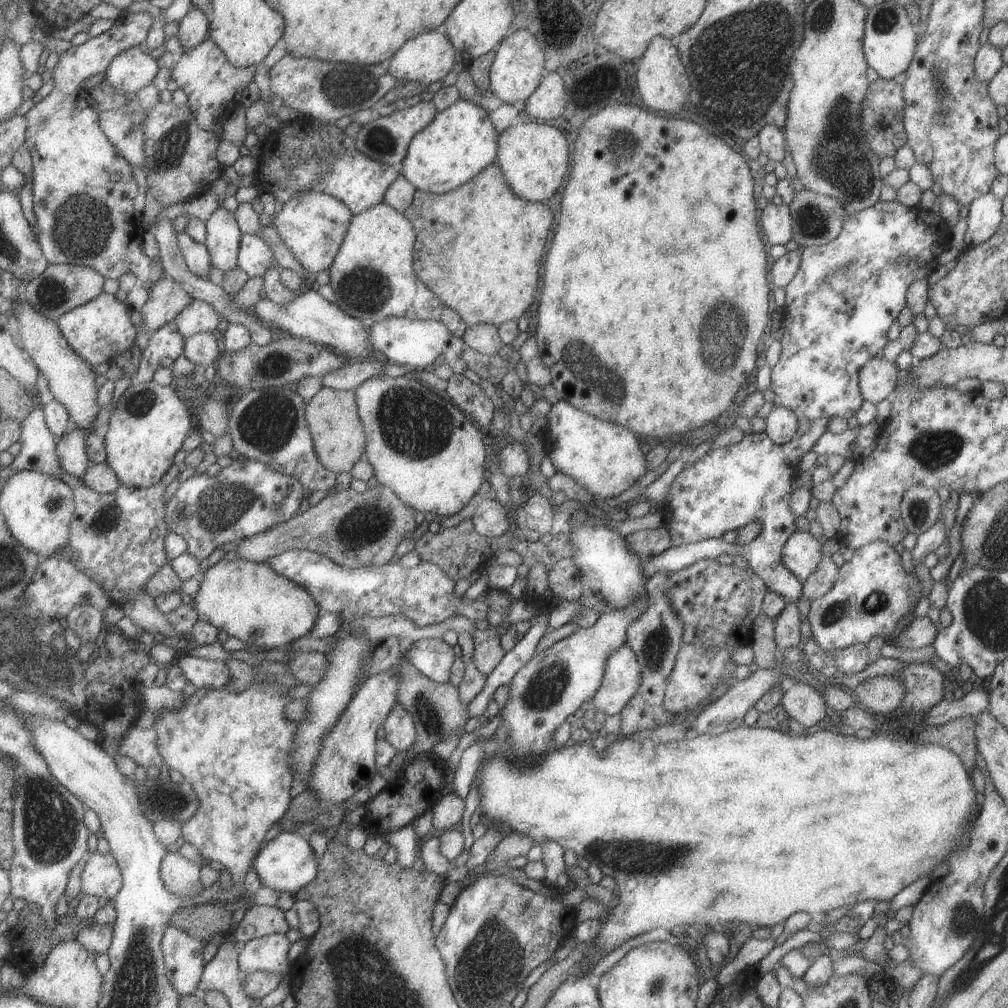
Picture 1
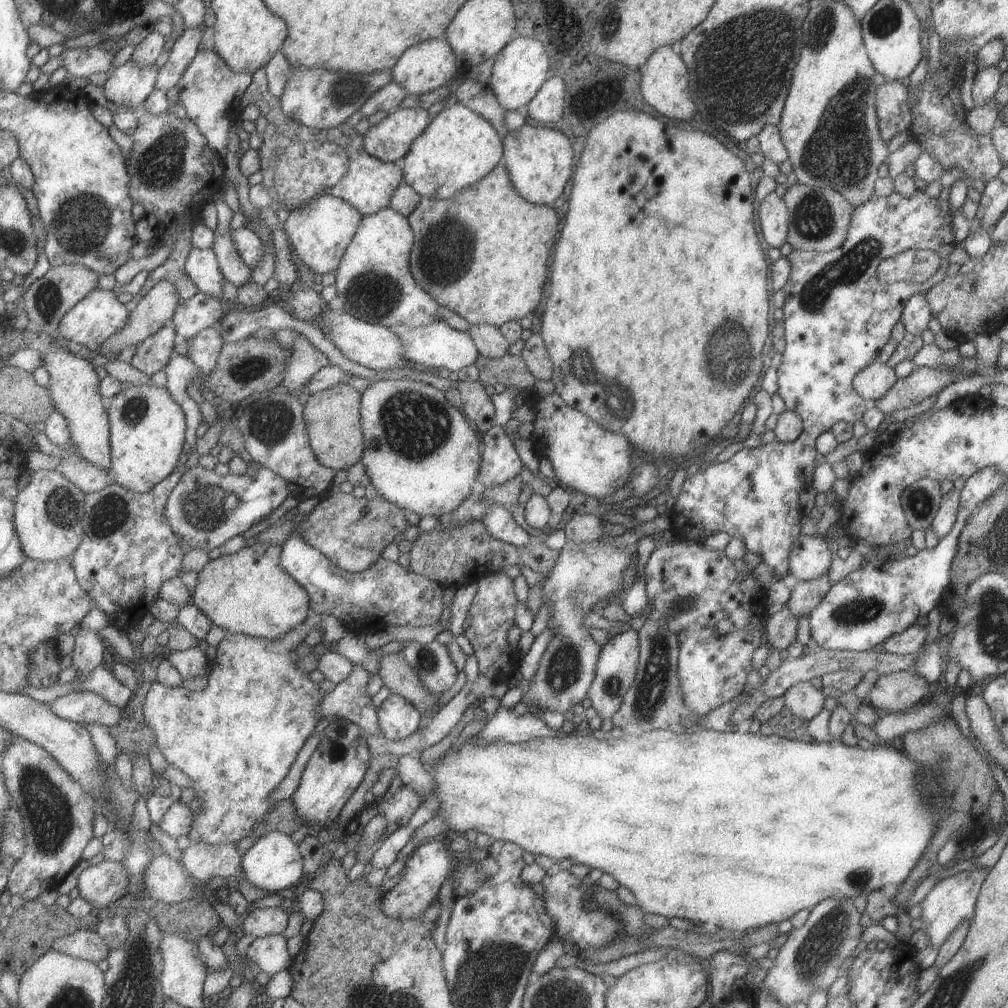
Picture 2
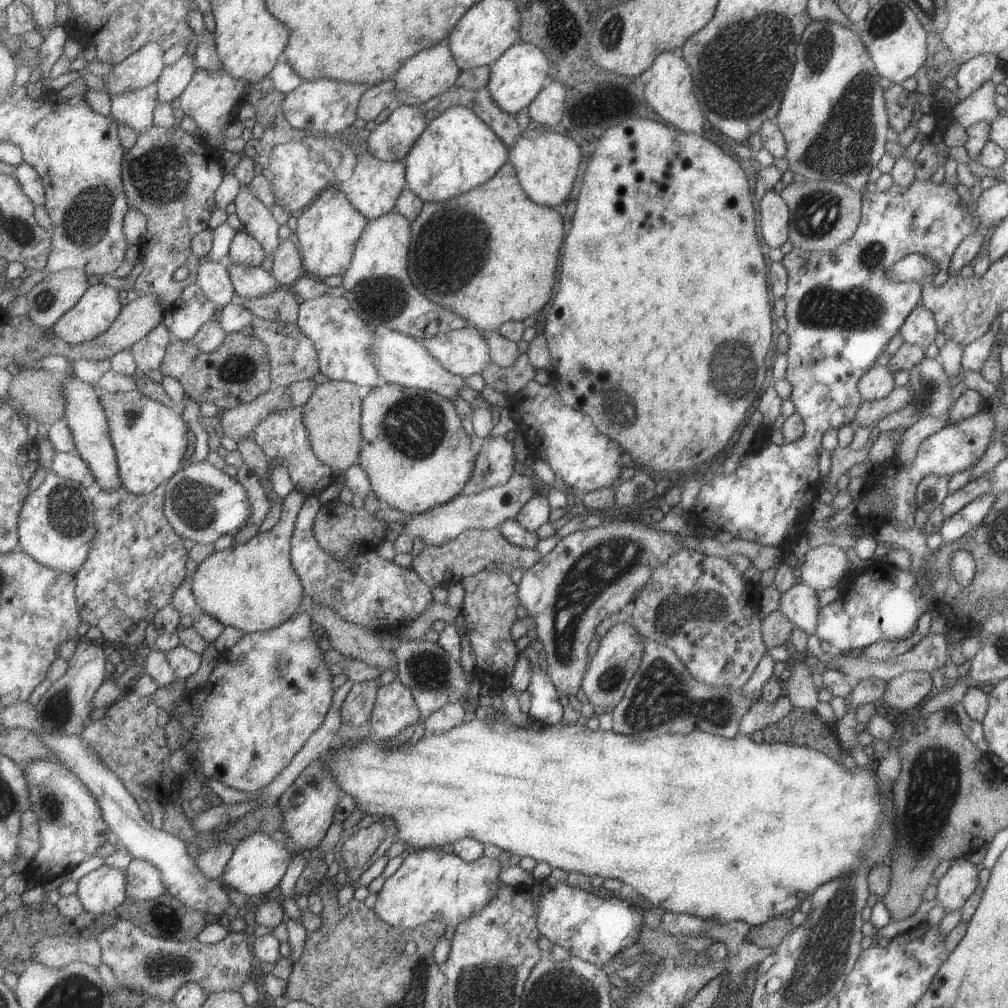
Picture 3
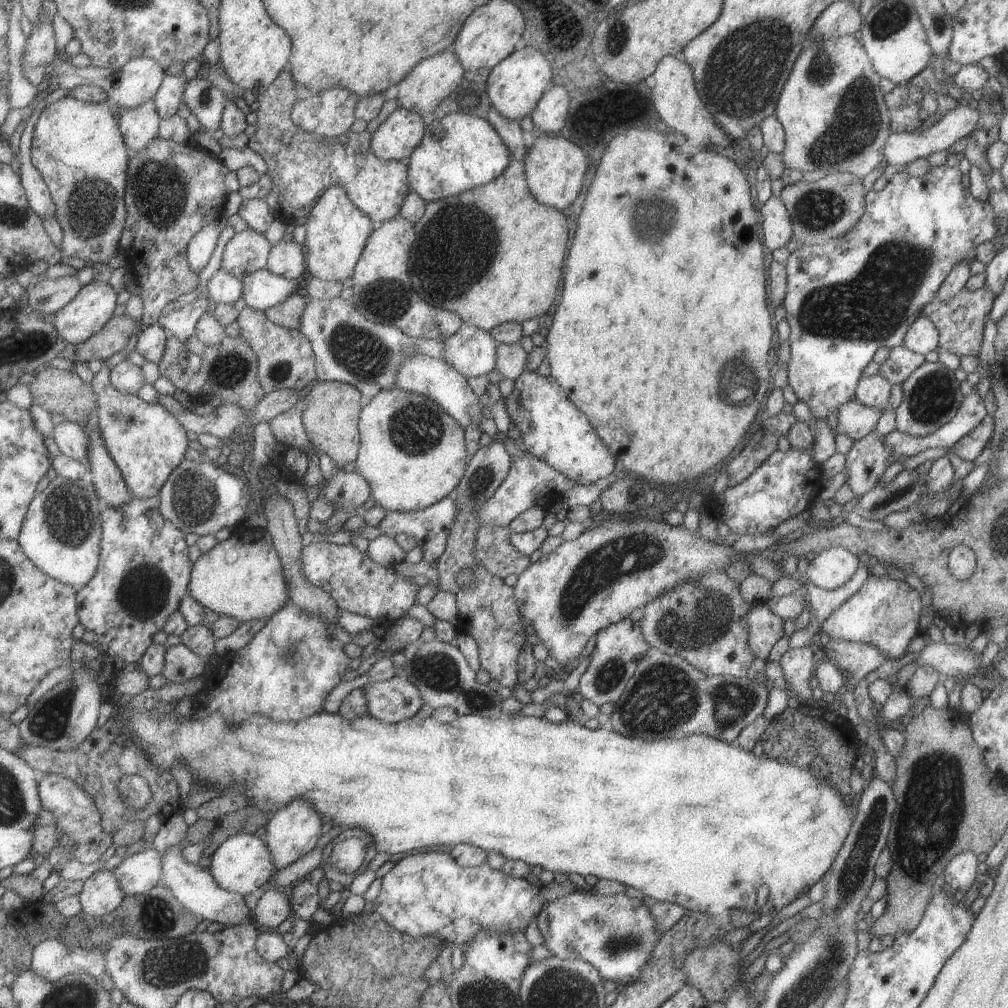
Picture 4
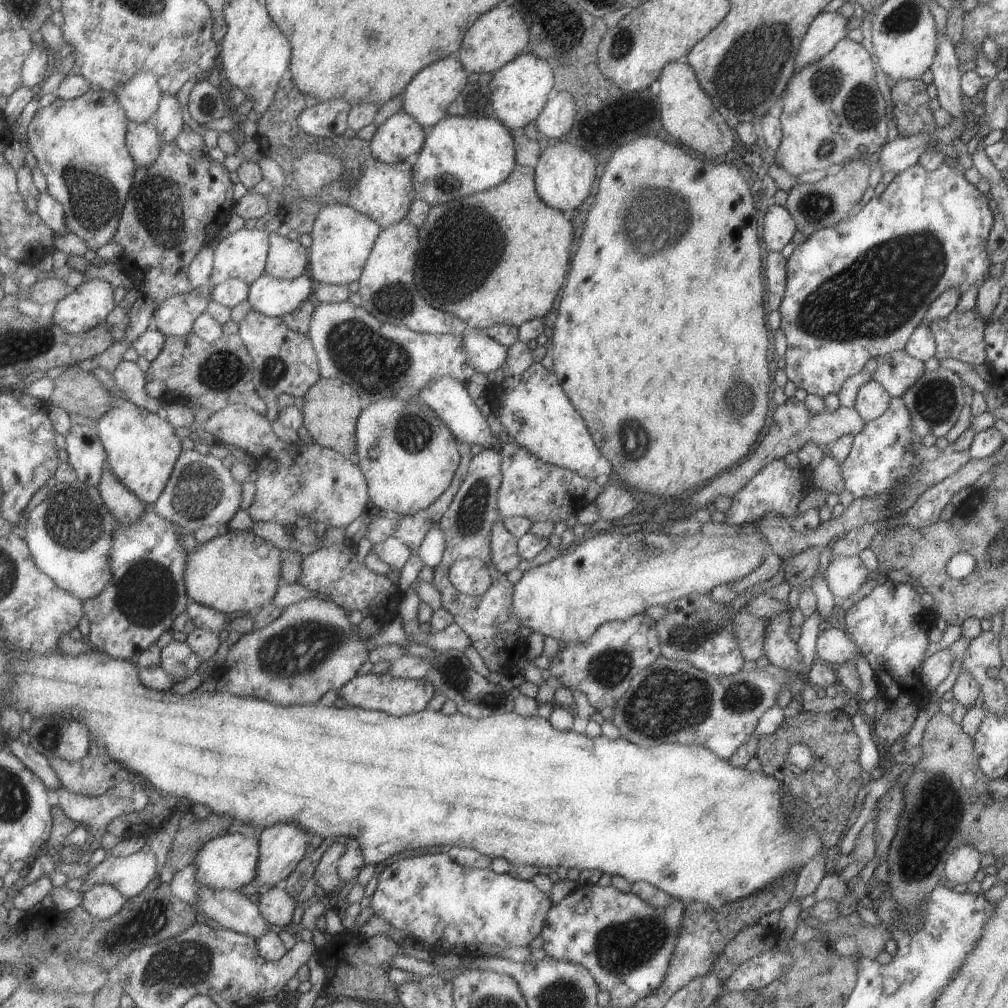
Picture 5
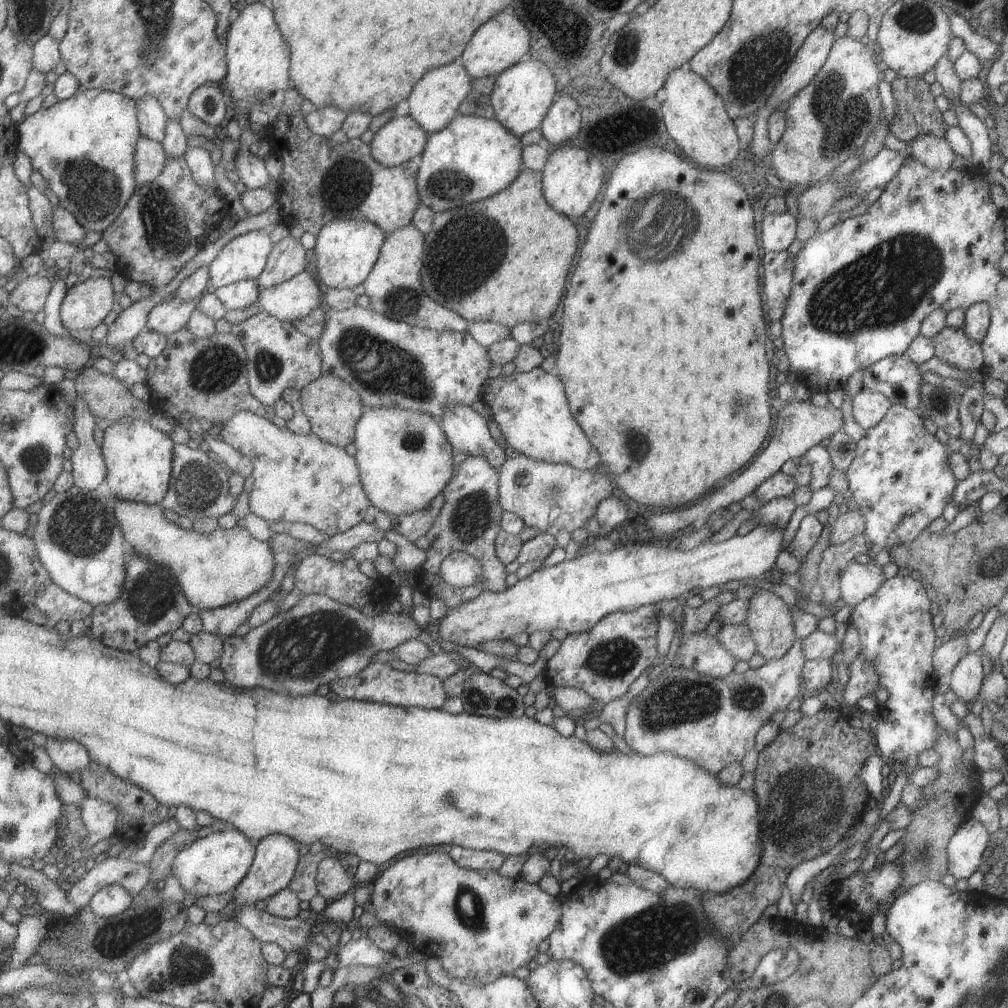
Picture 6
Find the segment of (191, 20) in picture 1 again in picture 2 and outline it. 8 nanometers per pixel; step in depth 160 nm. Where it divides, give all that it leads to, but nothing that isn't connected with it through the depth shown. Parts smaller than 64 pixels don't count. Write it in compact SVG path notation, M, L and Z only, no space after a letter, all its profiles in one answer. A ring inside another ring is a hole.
M207 24L184 29L184 34L174 42L167 62L158 70L157 88L164 91L177 88L180 78L199 54L206 28Z

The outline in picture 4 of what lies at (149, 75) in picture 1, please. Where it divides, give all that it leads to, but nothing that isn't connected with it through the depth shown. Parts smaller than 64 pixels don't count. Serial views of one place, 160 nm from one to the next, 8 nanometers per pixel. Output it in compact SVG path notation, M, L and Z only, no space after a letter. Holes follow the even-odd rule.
M150 100L136 109L122 107L121 128L126 145L132 153L147 148L160 134L162 118L155 100Z

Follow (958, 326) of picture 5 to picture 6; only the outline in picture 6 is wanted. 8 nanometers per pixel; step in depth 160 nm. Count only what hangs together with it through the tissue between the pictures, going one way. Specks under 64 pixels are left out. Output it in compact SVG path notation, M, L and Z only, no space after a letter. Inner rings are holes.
M945 326L932 339L934 356L961 370L979 370L983 364L981 344L969 340L962 328Z

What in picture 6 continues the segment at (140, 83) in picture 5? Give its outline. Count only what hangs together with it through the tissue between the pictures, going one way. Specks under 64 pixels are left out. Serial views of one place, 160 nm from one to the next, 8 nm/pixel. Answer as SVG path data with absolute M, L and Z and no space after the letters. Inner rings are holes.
M153 94L145 96L142 100L137 100L137 104L142 135L163 143L165 130L167 130L167 124L169 124L170 120L163 104Z

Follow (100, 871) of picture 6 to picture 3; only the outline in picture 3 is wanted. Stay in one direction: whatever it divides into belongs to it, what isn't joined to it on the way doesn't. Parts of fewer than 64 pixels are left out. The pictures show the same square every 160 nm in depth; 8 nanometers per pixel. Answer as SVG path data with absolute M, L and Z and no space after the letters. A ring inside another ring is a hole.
M134 858L125 869L127 873L127 894L135 901L156 899L169 893L165 886L161 870L151 861Z

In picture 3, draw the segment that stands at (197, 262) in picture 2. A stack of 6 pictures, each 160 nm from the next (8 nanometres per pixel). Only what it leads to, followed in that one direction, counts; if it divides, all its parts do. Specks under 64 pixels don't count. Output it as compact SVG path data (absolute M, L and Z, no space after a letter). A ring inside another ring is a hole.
M203 258L197 278L205 294L218 304L219 308L227 306L235 298L237 292L226 262L218 263Z

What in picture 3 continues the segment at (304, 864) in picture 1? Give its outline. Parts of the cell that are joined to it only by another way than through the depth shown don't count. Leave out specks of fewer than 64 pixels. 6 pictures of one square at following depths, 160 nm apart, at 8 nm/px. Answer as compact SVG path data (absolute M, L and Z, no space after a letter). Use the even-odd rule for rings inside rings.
M253 833L245 837L240 844L235 844L235 848L233 856L225 865L221 880L228 887L247 896L264 896L275 886L279 886L295 854L289 850L287 844L276 842L267 833Z

